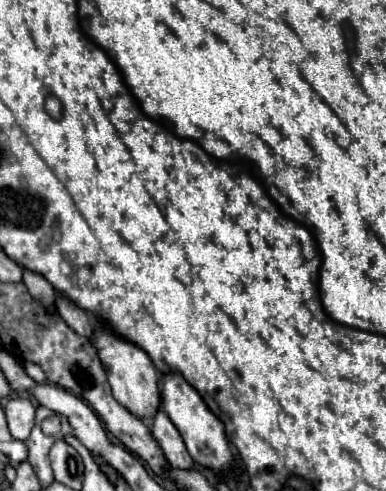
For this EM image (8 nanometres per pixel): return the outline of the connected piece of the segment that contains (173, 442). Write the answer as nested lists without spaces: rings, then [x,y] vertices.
[[[164,412],[156,414],[152,430],[154,430],[156,440],[160,442],[160,448],[162,448],[164,456],[168,458],[168,462],[174,468],[180,468],[180,470],[192,470],[194,468],[194,460],[188,454],[180,432],[176,430],[176,426],[172,424],[172,420]]]

